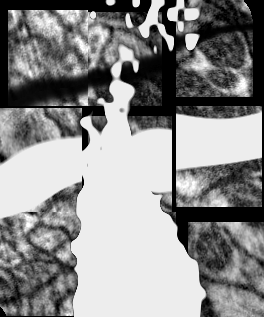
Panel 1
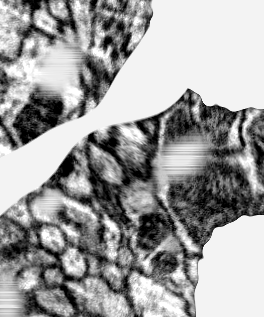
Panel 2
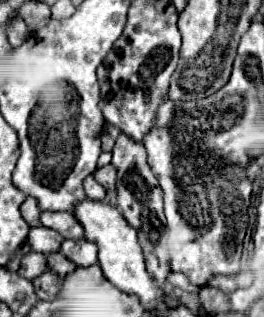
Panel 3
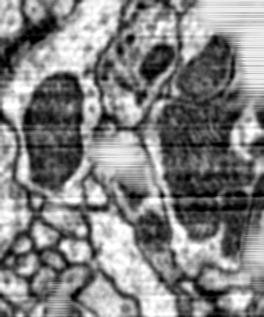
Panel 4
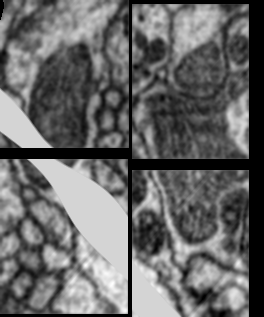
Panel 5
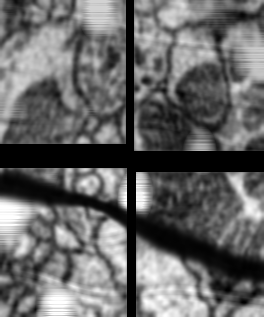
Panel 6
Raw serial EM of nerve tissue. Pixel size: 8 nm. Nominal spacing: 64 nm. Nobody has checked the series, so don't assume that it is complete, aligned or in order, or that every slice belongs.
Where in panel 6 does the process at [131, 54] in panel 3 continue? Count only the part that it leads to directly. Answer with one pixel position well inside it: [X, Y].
[118, 59]

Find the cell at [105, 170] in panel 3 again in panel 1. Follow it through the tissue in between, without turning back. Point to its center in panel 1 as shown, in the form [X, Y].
[66, 114]

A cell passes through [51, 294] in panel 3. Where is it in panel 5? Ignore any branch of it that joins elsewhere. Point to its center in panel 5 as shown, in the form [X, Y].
[24, 283]

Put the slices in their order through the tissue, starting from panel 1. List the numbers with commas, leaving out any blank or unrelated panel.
1, 2, 6, 5, 4, 3

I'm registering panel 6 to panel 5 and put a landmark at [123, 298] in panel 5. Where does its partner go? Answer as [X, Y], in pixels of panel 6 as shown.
[151, 279]

